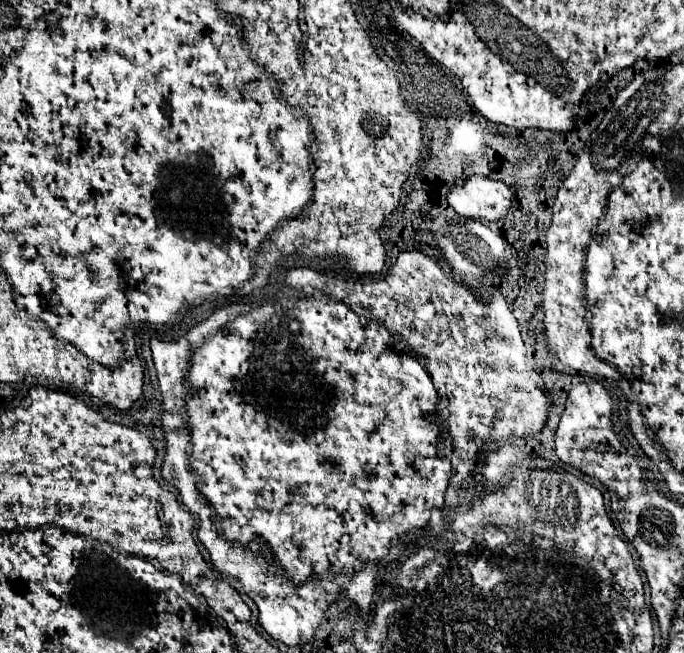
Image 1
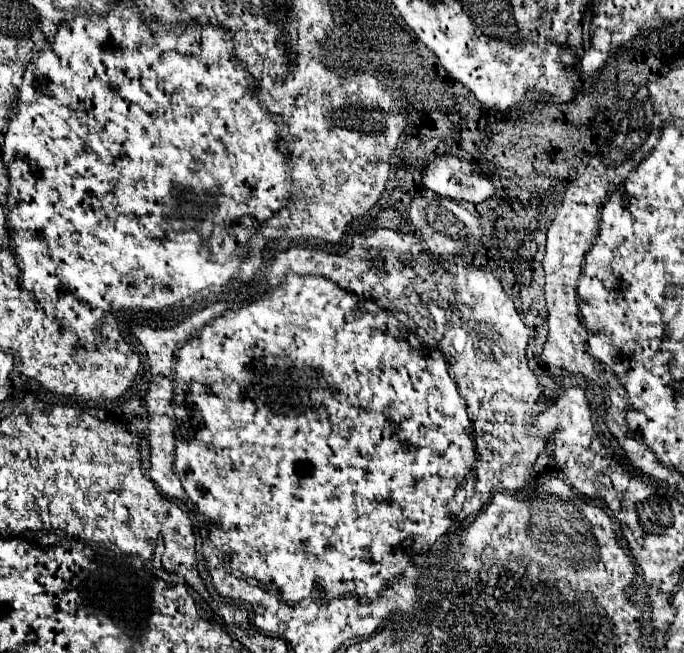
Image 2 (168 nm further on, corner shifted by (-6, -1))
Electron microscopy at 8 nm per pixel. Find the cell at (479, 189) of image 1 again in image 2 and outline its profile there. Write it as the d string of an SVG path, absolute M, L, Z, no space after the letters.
M454 156L430 158L424 170L424 184L446 200L470 204L482 204L496 194L492 180L478 166Z

